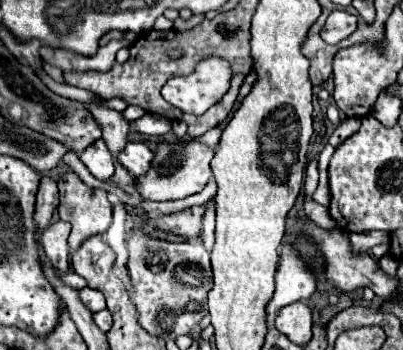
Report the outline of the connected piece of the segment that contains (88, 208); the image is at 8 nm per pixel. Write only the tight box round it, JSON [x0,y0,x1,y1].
[58,170,112,250]

